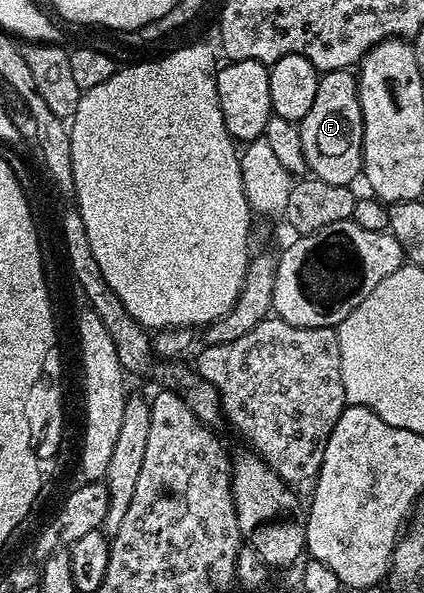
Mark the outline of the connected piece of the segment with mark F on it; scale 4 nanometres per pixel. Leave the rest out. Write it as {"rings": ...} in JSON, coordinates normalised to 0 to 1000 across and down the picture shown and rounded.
{"rings":[[[828,118],[767,120],[757,125],[750,157],[741,164],[741,177],[731,184],[731,191],[722,191],[722,197],[708,202],[703,212],[708,218],[708,250],[717,260],[717,270],[726,275],[726,288],[733,290],[743,300],[757,302],[759,305],[778,305],[778,312],[807,312],[809,315],[837,310],[837,302],[842,300],[847,304],[851,300],[854,283],[858,280],[858,192],[854,191],[854,177],[849,175],[844,133]]]}

